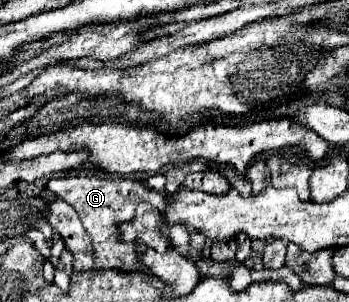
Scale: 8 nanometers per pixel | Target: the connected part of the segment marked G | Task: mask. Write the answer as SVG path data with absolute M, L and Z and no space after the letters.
M87 176L57 178L57 180L51 180L51 182L47 184L47 188L49 188L57 198L69 202L69 204L77 210L77 214L79 214L79 218L81 218L85 230L87 230L89 236L91 236L91 246L93 246L93 252L95 252L95 268L97 268L97 270L101 270L101 268L113 268L113 270L145 270L145 272L147 272L147 266L143 266L143 262L139 260L139 254L141 254L147 246L135 244L135 242L129 244L129 242L121 240L121 230L119 230L119 226L121 226L123 222L131 222L131 220L135 218L135 208L137 208L139 202L149 202L149 204L155 206L157 210L165 210L165 192L149 190L145 184L141 184L141 182L135 180L135 178L95 178L95 176L91 176L91 178L87 178Z

